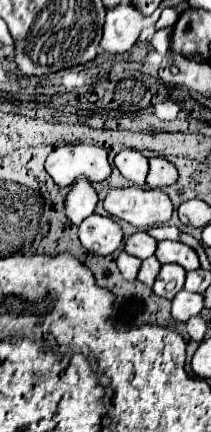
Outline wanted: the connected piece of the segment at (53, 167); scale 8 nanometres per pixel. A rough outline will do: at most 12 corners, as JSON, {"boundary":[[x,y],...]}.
{"boundary":[[89,144],[55,148],[45,162],[51,178],[71,186],[79,178],[111,176],[107,152]]}

